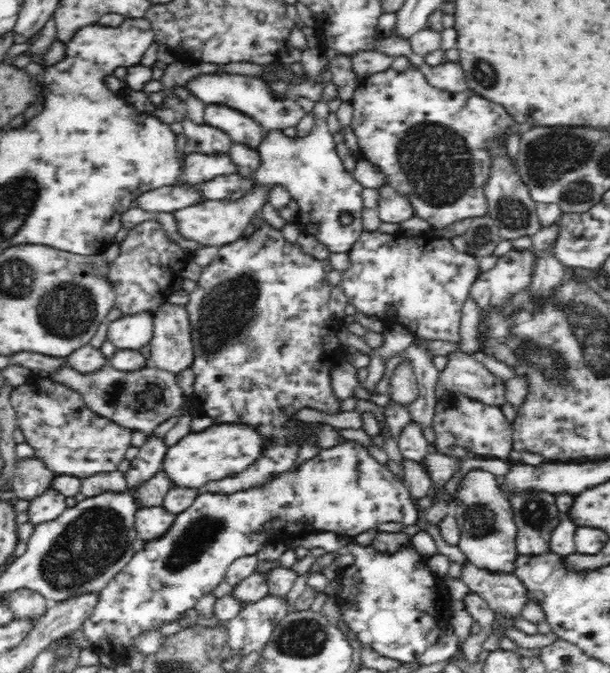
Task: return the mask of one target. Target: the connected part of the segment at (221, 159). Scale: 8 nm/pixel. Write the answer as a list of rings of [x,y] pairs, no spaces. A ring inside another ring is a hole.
[[[229,152],[221,153],[187,153],[185,182],[197,183],[215,176],[235,174],[239,164],[232,159]]]

